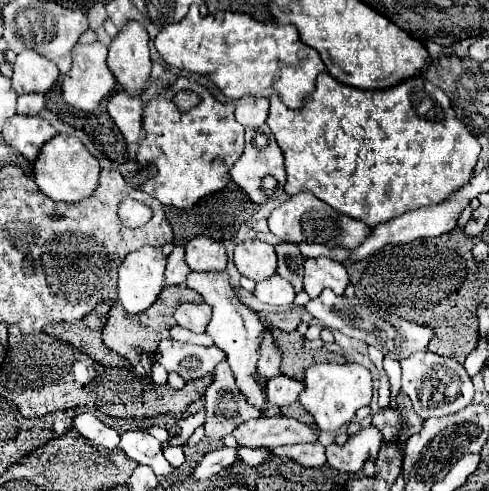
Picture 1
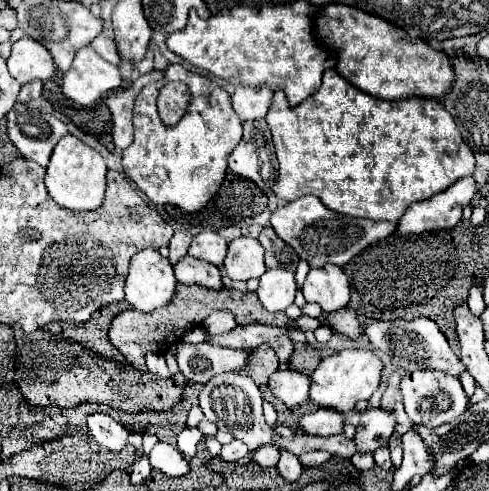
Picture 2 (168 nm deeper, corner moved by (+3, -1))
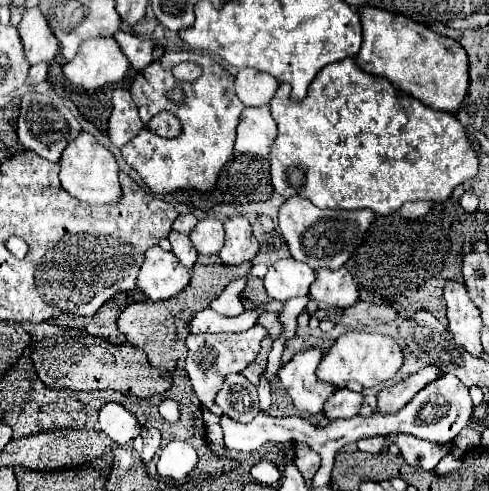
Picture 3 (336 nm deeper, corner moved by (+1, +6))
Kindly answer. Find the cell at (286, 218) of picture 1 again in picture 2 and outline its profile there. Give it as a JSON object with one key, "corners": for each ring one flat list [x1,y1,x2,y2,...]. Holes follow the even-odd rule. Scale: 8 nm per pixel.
{"corners":[[301,196,299,200,293,200,281,208,277,208,271,214,271,226,275,234,285,240,289,246,295,248,295,252,309,262,309,266,345,266,355,254,359,254,369,244,383,240,385,236,391,236,395,232,395,222,373,222,367,218,351,218,343,214,335,214,327,206,319,202,317,196]]}

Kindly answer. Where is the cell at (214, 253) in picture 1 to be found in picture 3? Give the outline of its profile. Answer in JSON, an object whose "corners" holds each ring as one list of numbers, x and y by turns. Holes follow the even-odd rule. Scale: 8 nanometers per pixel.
{"corners":[[203,219,195,225,189,235,197,253,201,255,217,255,223,247,223,223,219,219]]}

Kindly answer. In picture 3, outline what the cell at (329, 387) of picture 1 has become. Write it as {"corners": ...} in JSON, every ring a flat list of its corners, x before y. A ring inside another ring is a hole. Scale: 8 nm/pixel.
{"corners":[[343,333,337,337,337,341,331,345,331,349,323,355,319,367,317,367,317,377,325,383,333,383,335,387,343,389,347,381,359,381,363,387,375,387,379,383,385,383,395,377,395,373,401,369,405,361,403,349,399,343,381,333]]}

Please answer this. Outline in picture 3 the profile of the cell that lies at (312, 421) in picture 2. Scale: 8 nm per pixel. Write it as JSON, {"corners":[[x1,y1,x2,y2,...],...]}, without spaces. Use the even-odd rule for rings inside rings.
{"corners":[[337,389,337,393,333,393,333,397,325,405,325,415,329,421,349,419,361,411,361,405,363,405,361,393,349,389]]}

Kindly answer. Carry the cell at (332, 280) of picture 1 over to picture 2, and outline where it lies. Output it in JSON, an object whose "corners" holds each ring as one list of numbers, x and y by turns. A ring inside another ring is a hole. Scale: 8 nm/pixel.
{"corners":[[335,264,311,268,303,284,303,294,307,302,317,302,323,308,323,312,339,310,347,306,351,298,349,280,345,272]]}

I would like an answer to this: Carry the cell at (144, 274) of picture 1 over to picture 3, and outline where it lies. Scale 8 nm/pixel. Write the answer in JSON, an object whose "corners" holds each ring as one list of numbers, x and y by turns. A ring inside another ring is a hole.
{"corners":[[159,245,147,249,145,261,141,265,137,287,151,301,161,301,177,295,187,287,191,271,179,265,175,253,163,251]]}

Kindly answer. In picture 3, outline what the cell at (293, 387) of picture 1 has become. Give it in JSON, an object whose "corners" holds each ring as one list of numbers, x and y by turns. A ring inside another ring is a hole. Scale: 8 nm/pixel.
{"corners":[[311,347,297,353,279,371,279,379,293,399,293,405,301,411,323,413,323,405,335,393,333,385,327,385,315,377,315,369,323,357,323,351]]}

